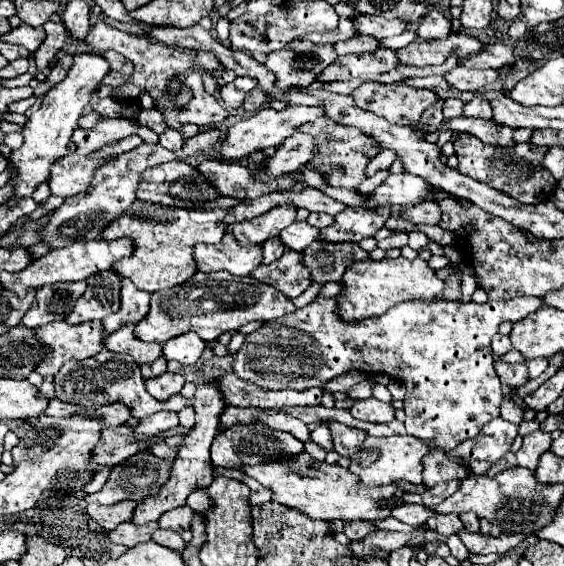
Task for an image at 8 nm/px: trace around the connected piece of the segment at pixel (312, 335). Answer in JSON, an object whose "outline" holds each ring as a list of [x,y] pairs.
{"outline":[[[533,296],[513,298],[507,302],[487,300],[483,304],[447,300],[403,302],[389,310],[389,314],[349,324],[339,318],[337,302],[333,298],[315,298],[305,308],[285,314],[285,318],[267,322],[259,330],[251,332],[247,342],[233,356],[233,372],[243,380],[271,390],[307,390],[313,386],[323,386],[327,380],[351,370],[359,370],[369,376],[387,374],[389,378],[407,386],[403,402],[403,410],[407,414],[407,434],[429,440],[429,444],[437,450],[453,450],[463,440],[475,438],[483,424],[499,416],[503,394],[491,356],[491,338],[499,330],[499,324],[509,318],[525,318],[525,314],[531,314],[541,306],[541,298]]]}

